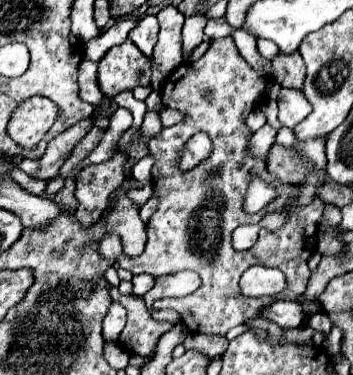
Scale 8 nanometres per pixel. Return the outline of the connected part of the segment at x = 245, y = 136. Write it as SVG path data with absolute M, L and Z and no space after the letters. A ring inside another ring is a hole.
M231 37L211 41L209 51L191 65L177 67L161 89L163 105L177 109L185 115L185 121L175 127L163 129L155 137L143 137L135 133L127 156L125 171L131 170L141 155L152 155L155 159L152 171L159 177L151 177L153 191L159 199L157 211L149 219L149 243L145 251L129 259L122 251L121 241L115 235L105 235L101 241L101 255L117 261L117 265L133 275L169 275L183 269L195 271L201 277L201 287L185 299L161 299L153 303L153 309L175 309L181 315L183 325L191 333L215 333L225 335L229 329L259 319L269 301L291 301L299 297L309 281L307 261L315 253L315 233L323 215L325 203L319 197L305 207L293 207L289 221L277 229L259 229L259 239L249 251L235 251L231 247L231 233L245 223L259 223L261 215L249 215L243 211L243 195L253 175L275 183L275 177L267 171L265 159L247 155L251 131L245 125L247 115L265 101L267 79L259 77L255 69L239 55ZM205 131L213 141L213 155L189 173L177 169L177 157L185 141L195 133ZM251 265L273 265L285 273L287 289L277 297L243 297L239 291L239 277Z

